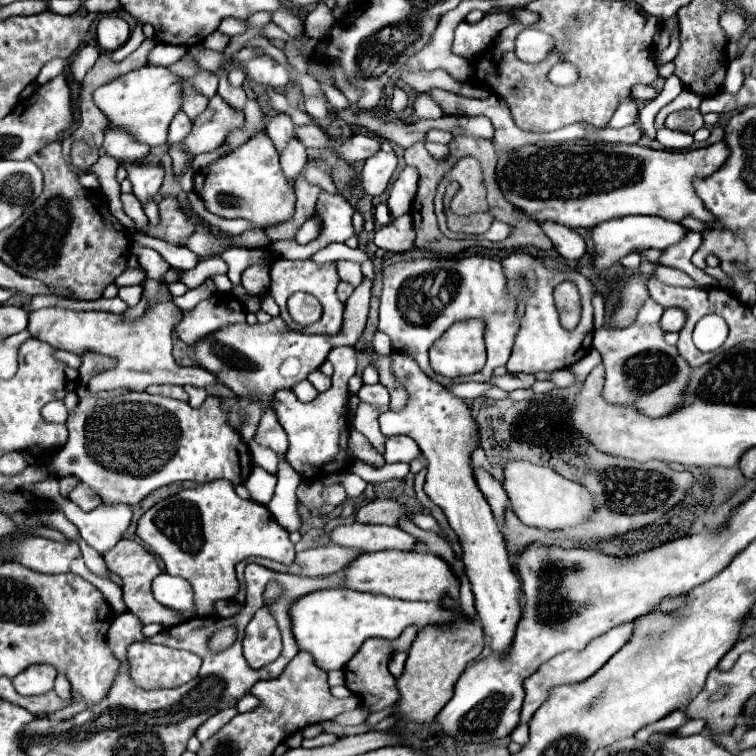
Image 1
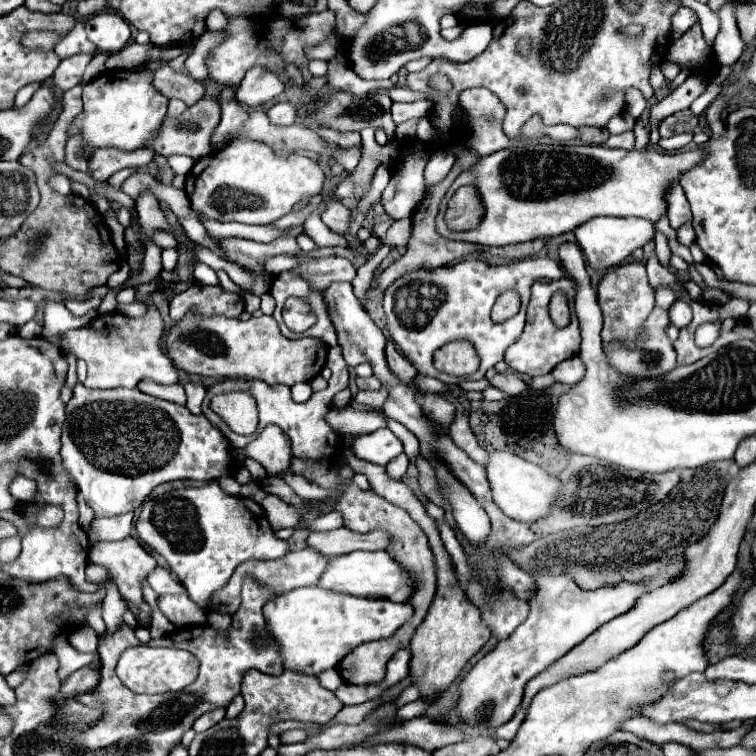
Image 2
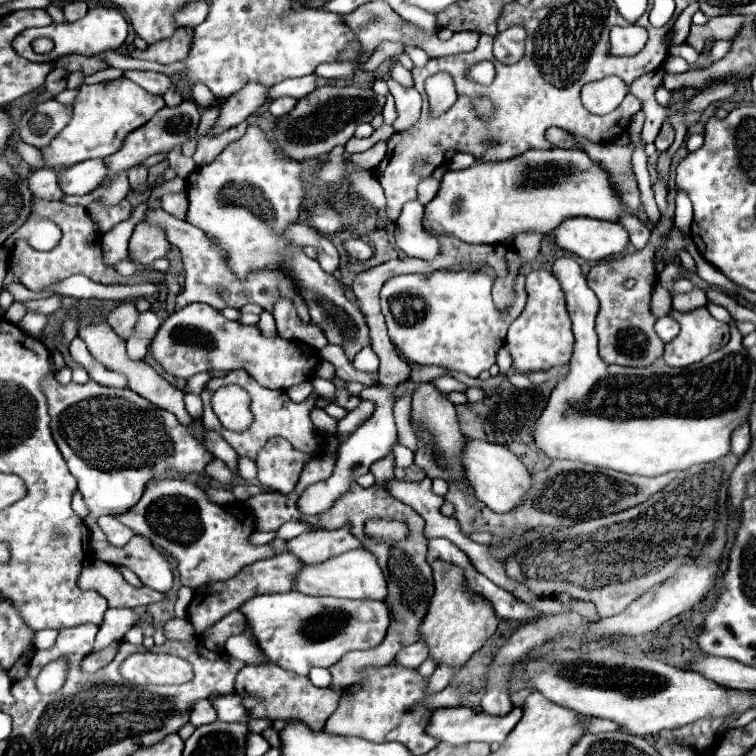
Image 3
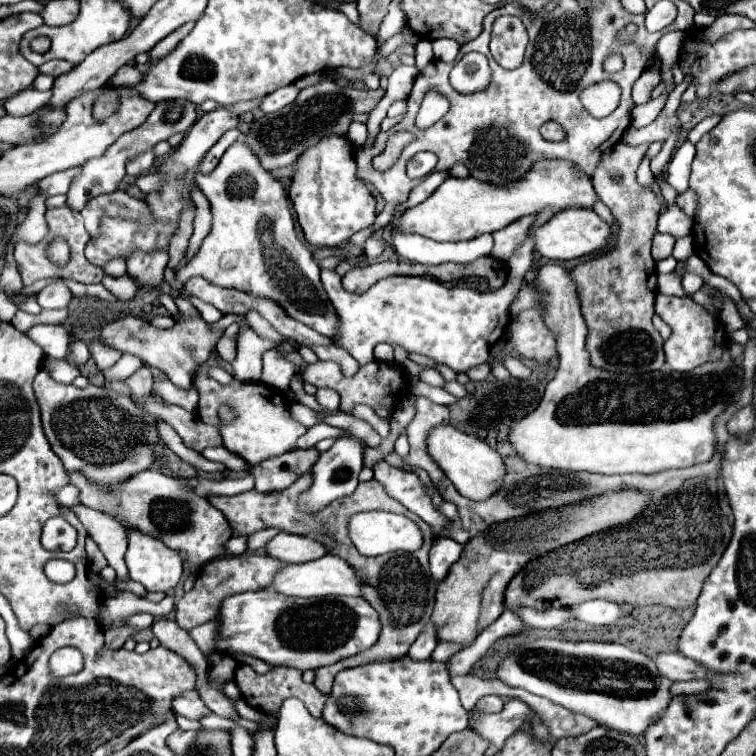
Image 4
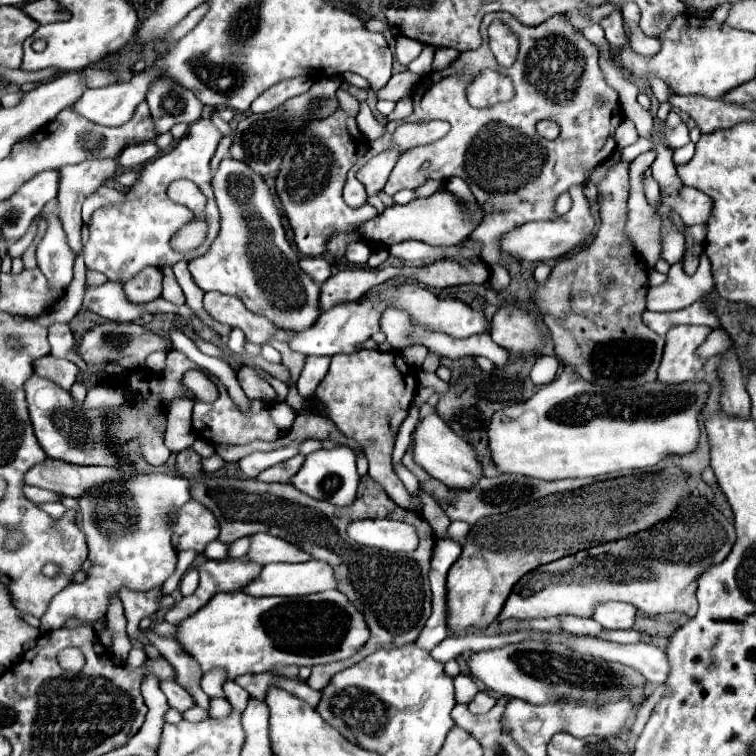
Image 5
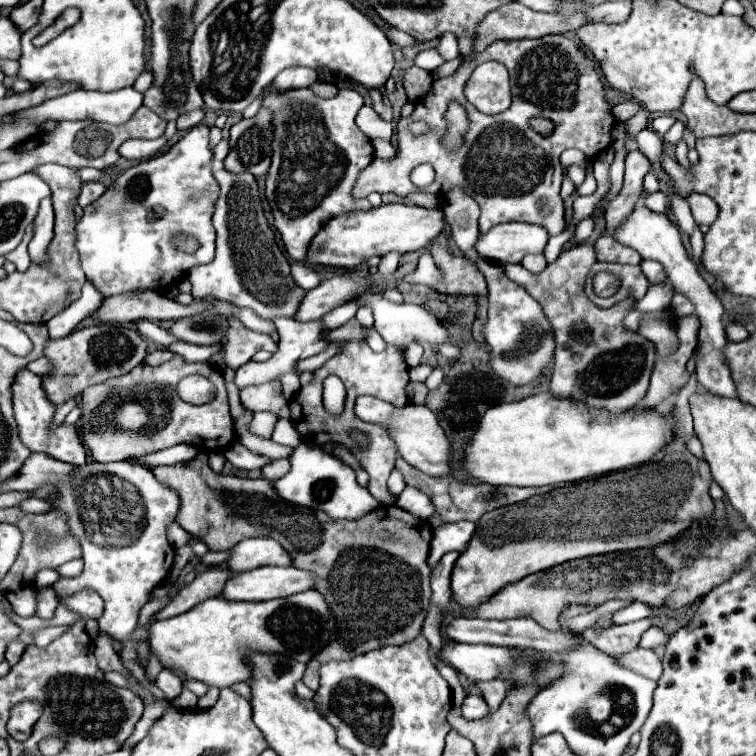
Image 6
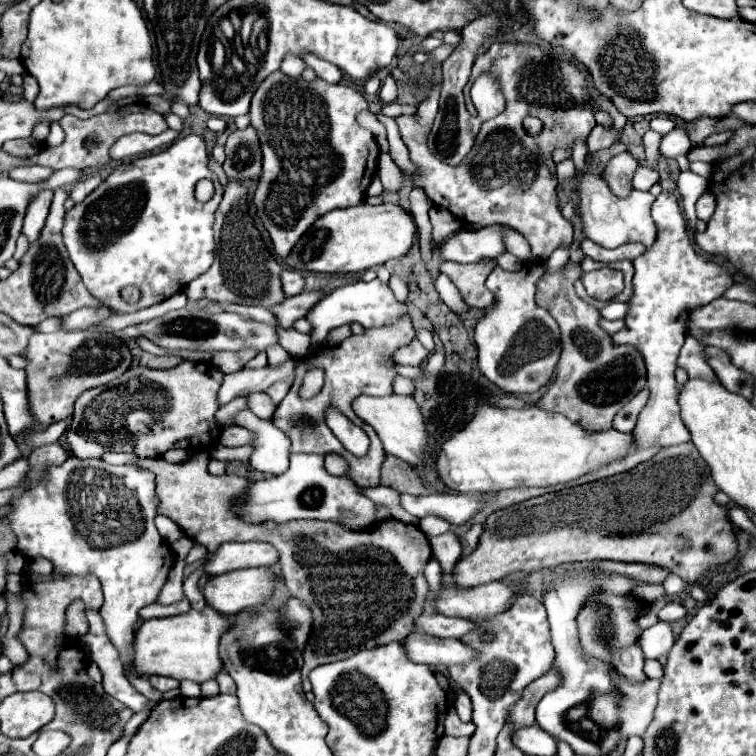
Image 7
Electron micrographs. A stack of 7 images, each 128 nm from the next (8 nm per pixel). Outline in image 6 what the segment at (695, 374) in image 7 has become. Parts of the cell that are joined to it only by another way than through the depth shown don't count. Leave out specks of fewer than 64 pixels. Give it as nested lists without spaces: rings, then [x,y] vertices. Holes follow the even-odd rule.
[[[646,192],[642,194],[642,198],[638,200],[634,212],[622,222],[622,226],[616,230],[614,238],[634,250],[638,250],[638,254],[642,258],[652,258],[656,262],[660,262],[666,268],[668,280],[672,282],[674,290],[684,294],[692,304],[694,304],[694,314],[698,316],[702,328],[700,328],[700,344],[696,350],[696,374],[698,374],[698,382],[704,386],[706,392],[714,394],[714,396],[726,396],[726,398],[738,398],[736,394],[736,384],[732,380],[732,372],[730,366],[726,362],[724,356],[724,346],[730,342],[726,336],[726,324],[724,324],[724,308],[722,302],[718,300],[718,296],[710,290],[710,286],[706,284],[706,280],[700,276],[698,266],[688,258],[686,248],[680,240],[680,232],[678,226],[666,216],[666,214],[658,214],[652,212],[644,206],[644,198]]]

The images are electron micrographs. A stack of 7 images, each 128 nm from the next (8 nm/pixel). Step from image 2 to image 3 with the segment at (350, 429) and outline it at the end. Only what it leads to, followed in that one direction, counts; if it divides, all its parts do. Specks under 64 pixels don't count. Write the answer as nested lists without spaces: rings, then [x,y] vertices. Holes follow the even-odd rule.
[[[314,408],[312,410],[312,422],[316,424],[316,428],[326,434],[326,436],[334,436],[336,434],[336,426],[338,426],[338,420],[328,416],[322,408]]]

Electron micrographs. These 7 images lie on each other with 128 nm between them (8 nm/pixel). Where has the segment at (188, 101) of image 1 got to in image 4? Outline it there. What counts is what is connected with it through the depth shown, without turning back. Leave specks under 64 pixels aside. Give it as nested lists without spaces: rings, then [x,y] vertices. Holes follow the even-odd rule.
[[[126,64],[116,72],[116,76],[112,78],[110,84],[112,86],[136,86],[136,84],[142,82],[142,78],[144,78],[144,74],[136,66]]]

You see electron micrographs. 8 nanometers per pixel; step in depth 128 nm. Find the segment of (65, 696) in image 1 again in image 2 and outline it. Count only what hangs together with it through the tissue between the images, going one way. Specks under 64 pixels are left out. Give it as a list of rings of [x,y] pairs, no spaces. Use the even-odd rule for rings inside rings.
[[[61,632],[59,636],[54,638],[55,648],[54,652],[58,653],[61,666],[58,670],[58,676],[61,681],[66,680],[70,674],[80,669],[83,666],[89,665],[94,657],[98,656],[98,653],[80,653],[76,651],[67,641],[67,637],[64,632]]]

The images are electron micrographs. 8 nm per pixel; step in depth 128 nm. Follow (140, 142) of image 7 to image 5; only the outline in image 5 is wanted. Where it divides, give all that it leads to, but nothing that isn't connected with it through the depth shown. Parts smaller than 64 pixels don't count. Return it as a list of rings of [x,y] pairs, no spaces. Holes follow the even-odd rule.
[[[144,142],[144,144],[134,144],[124,148],[120,154],[120,164],[124,168],[134,168],[134,166],[144,166],[152,158],[158,156],[158,146],[154,142]]]

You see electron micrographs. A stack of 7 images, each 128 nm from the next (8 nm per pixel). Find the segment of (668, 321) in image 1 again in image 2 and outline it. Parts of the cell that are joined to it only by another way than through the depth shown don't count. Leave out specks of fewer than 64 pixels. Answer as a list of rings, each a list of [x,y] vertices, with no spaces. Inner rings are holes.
[[[676,300],[670,306],[668,314],[670,314],[670,324],[674,324],[676,328],[684,328],[684,326],[688,326],[692,322],[692,308],[682,300]]]

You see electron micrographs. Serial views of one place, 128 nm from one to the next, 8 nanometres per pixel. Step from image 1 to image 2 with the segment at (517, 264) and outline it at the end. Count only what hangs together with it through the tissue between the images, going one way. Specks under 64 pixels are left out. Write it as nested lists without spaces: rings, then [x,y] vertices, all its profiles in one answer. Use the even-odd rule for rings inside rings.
[[[560,278],[560,280],[556,280],[556,286],[554,284],[555,282],[544,283],[537,281],[531,287],[530,304],[528,304],[528,314],[526,314],[526,328],[522,332],[522,338],[516,344],[512,344],[508,348],[508,352],[506,352],[506,364],[510,364],[518,372],[524,372],[524,374],[530,374],[530,376],[548,374],[548,372],[552,372],[552,368],[558,362],[576,356],[578,350],[580,350],[580,340],[582,338],[580,338],[580,326],[578,326],[576,312],[572,312],[572,322],[566,328],[558,328],[550,320],[550,314],[548,314],[548,302],[550,302],[550,298],[552,298],[552,294],[556,290],[564,290],[568,294],[568,298],[570,298],[572,308],[574,308],[576,284],[570,278]]]

